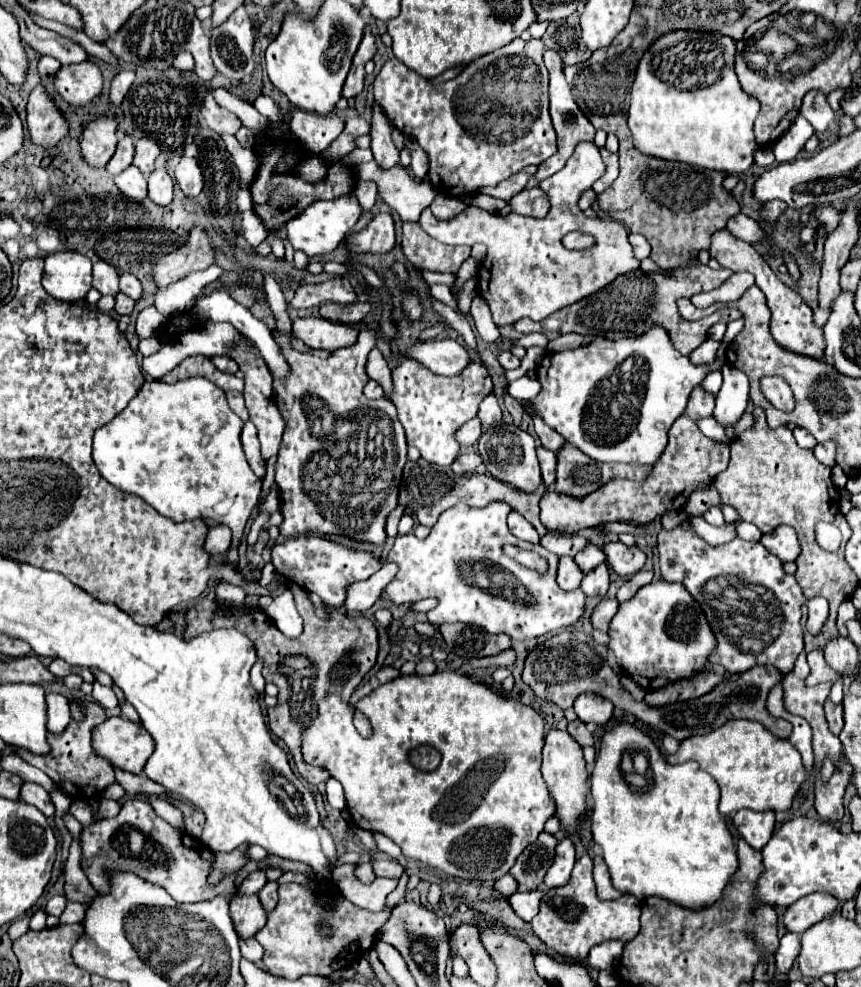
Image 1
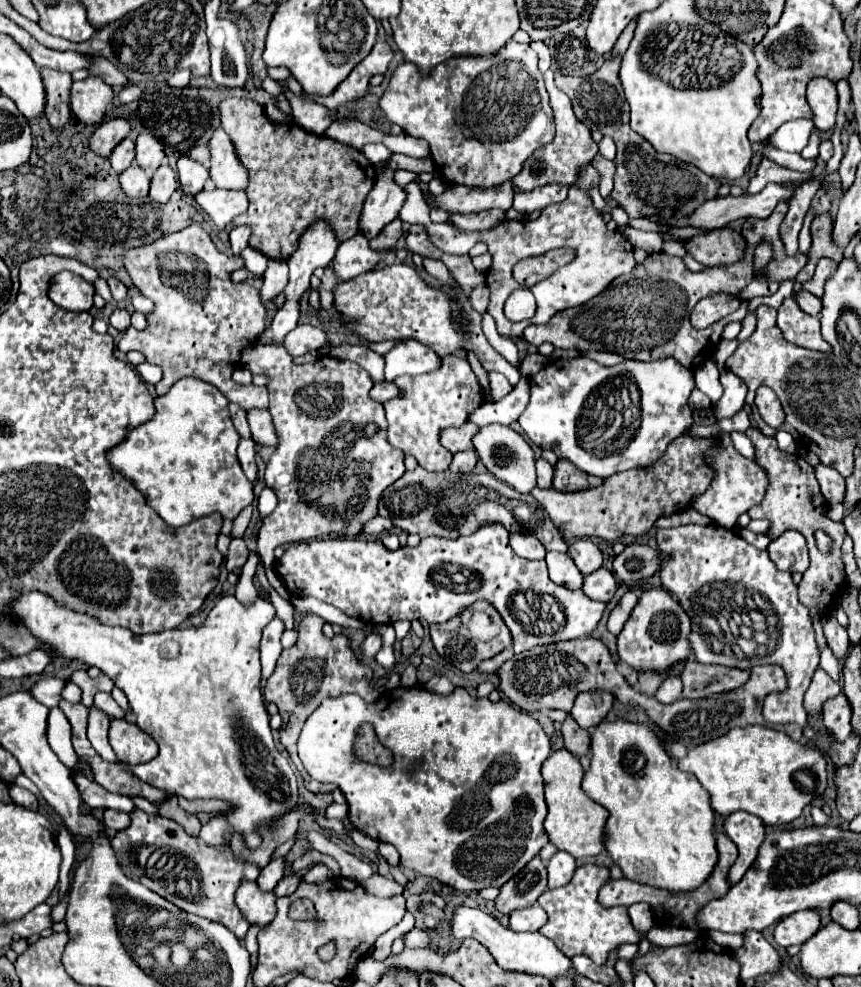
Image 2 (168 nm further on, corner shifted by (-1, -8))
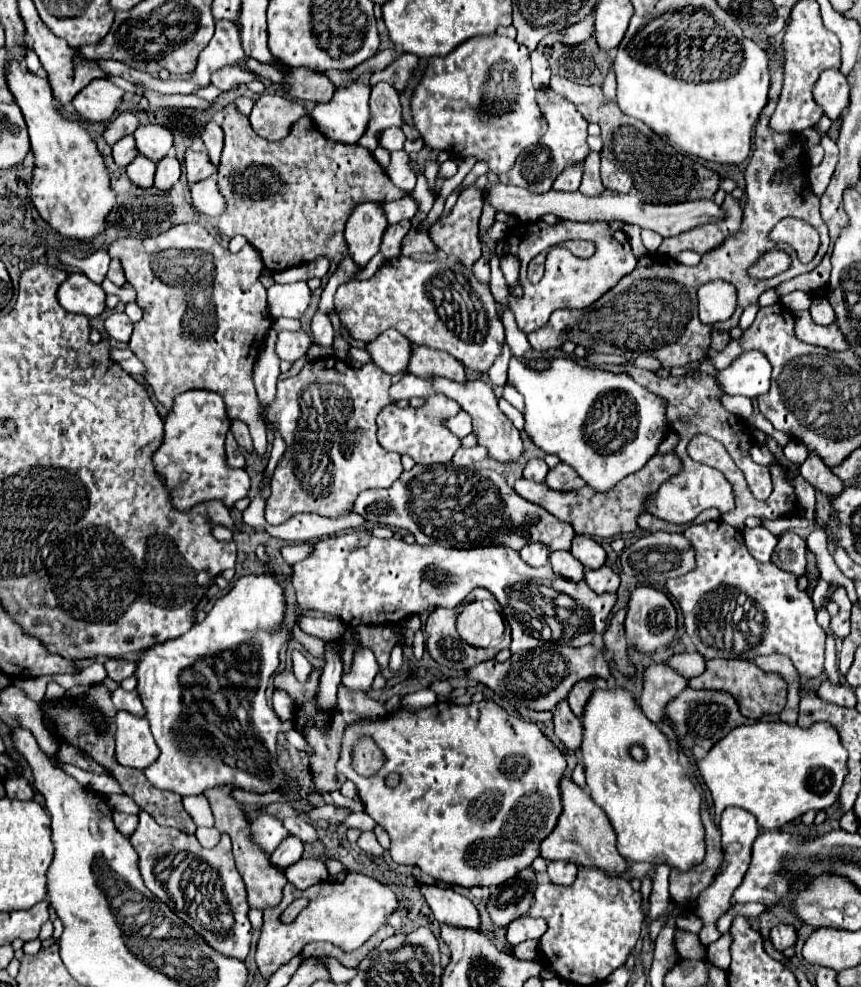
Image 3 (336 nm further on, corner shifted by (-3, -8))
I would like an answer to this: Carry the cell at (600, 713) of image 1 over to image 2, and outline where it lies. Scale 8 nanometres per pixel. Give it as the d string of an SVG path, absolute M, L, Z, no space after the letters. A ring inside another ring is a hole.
M588 690L580 692L574 700L574 708L570 710L570 716L582 726L582 728L594 728L598 722L606 718L606 714L612 710L614 696L606 690Z

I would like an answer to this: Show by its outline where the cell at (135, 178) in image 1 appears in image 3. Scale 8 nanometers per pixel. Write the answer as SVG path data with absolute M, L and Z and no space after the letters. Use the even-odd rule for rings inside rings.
M136 156L134 162L126 166L128 178L140 188L150 188L154 184L154 172L156 172L156 164L144 156Z

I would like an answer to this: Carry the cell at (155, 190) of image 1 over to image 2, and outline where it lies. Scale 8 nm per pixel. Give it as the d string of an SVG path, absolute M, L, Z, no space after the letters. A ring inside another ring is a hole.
M164 164L160 166L154 176L152 176L152 184L150 184L150 198L154 202L160 202L160 204L166 204L172 196L172 192L178 188L178 180L176 180L176 172Z

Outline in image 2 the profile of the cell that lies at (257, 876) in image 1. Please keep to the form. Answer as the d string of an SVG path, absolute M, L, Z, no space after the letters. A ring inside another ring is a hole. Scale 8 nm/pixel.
M276 858L272 860L268 866L262 868L260 876L258 876L258 886L260 890L274 890L274 886L280 882L280 878L286 874L286 860L284 858Z

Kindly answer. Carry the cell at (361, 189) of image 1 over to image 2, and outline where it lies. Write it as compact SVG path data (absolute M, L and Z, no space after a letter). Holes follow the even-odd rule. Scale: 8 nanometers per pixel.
M356 234L354 238L342 242L334 256L334 276L338 282L350 282L356 276L370 272L376 268L378 262L382 262L382 254L372 250L368 246L368 240L362 234Z

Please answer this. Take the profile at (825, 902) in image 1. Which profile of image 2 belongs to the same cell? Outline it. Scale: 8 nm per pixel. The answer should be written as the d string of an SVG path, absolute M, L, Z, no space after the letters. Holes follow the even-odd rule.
M802 910L778 922L778 926L774 928L774 940L784 948L794 944L800 946L808 938L812 938L812 934L816 934L818 928L820 928L818 914L814 910Z

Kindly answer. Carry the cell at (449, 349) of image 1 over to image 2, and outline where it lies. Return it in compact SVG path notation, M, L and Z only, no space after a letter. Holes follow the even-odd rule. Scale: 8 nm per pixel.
M412 338L398 342L390 352L386 352L384 360L386 360L384 378L388 382L394 382L398 376L404 376L404 374L410 374L410 376L426 374L440 366L440 358L432 350L428 350L428 346Z

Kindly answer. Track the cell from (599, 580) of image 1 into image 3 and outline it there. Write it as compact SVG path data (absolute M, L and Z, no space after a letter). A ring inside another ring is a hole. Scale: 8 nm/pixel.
M602 566L596 570L586 570L584 580L596 594L614 594L620 586L618 574L612 572L608 566Z

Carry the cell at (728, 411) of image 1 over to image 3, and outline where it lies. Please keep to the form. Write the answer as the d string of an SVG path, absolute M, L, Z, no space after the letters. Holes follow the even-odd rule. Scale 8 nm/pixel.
M750 350L736 358L726 370L716 370L707 359L691 362L683 367L672 368L673 376L683 376L690 370L706 372L716 378L724 394L742 394L756 398L770 388L770 362L762 352Z

